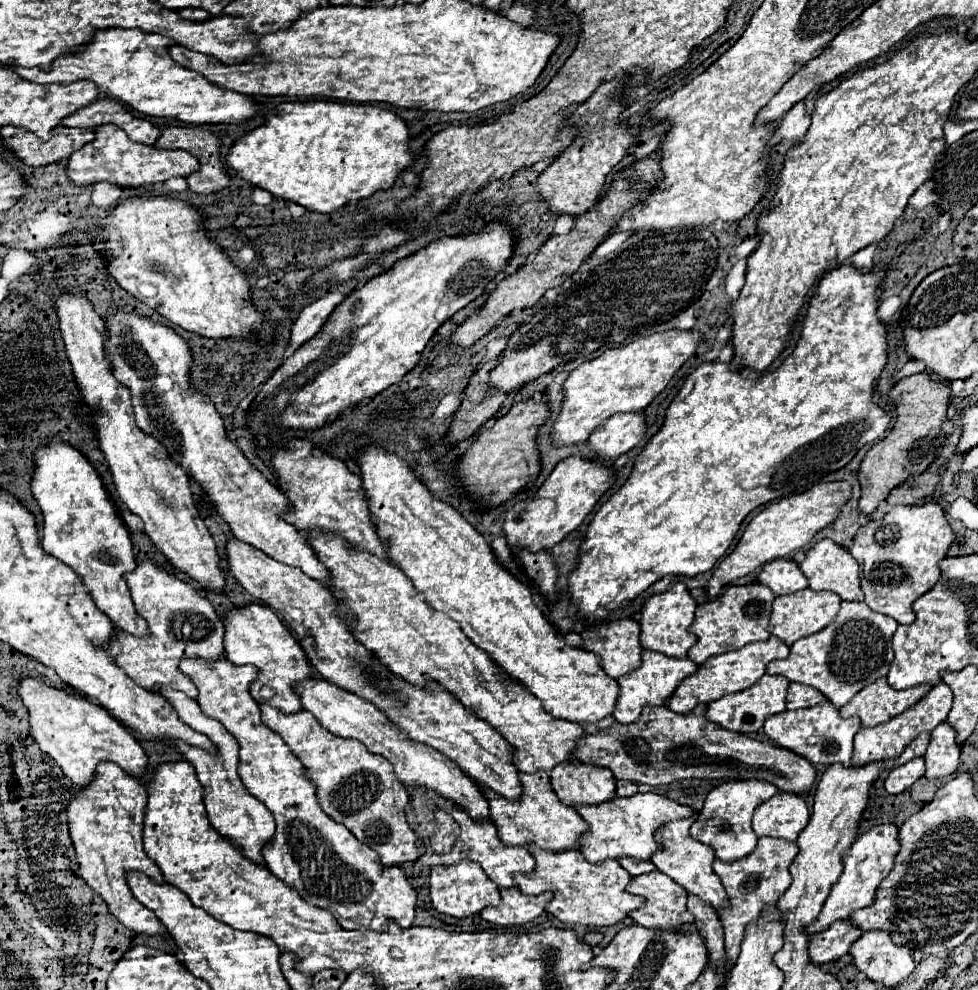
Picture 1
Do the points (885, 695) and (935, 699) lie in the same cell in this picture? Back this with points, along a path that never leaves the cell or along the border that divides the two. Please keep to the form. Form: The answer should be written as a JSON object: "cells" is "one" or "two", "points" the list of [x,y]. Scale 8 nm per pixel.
{"cells":"two","points":[[861,727],[879,726],[895,718],[898,714],[902,714],[904,710],[916,705],[918,700],[926,696],[932,689],[932,685]]}

